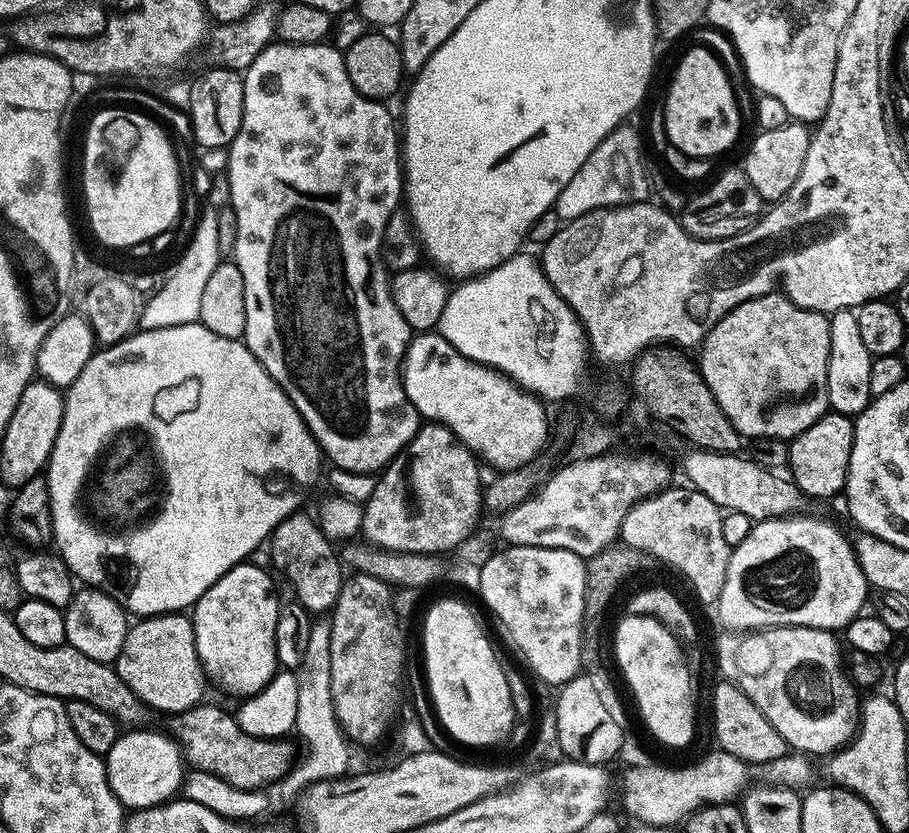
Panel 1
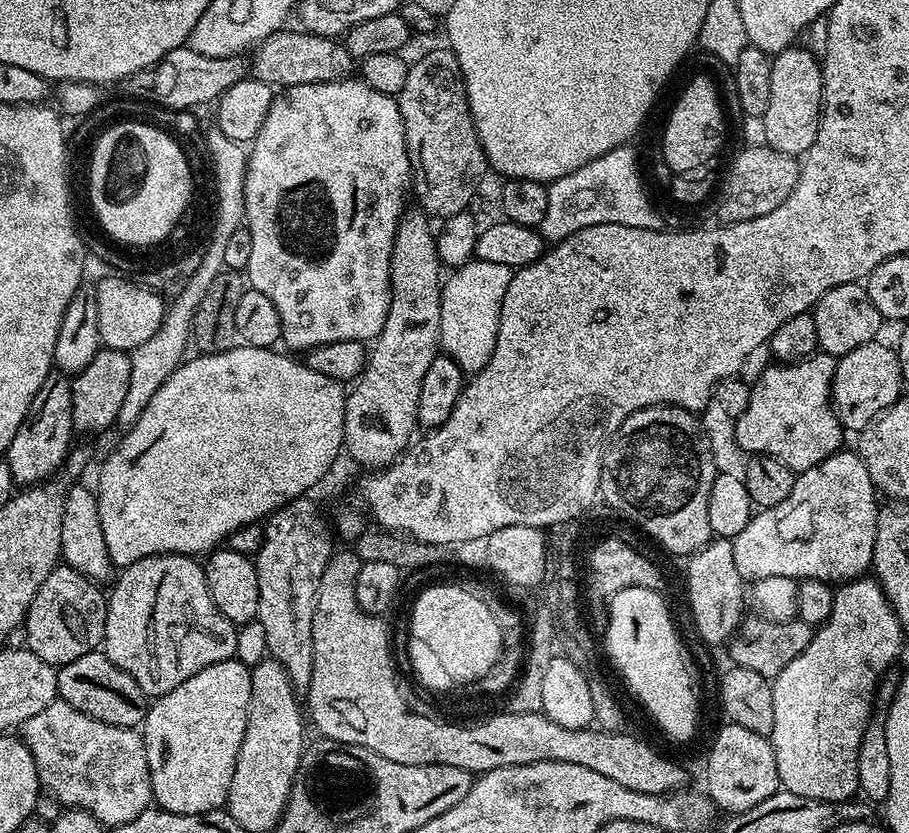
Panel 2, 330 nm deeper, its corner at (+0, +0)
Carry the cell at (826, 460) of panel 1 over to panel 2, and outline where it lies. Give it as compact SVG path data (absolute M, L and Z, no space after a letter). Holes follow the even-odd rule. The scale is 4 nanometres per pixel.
M817 350L804 360L766 369L752 384L746 410L735 417L737 446L747 454L774 458L797 474L841 451L846 432L832 408L836 362L837 357Z

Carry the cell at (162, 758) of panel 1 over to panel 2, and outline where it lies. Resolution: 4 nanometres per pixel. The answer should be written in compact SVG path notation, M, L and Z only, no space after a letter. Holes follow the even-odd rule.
M233 658L214 666L206 666L206 670L198 670L194 678L186 678L182 686L174 686L174 690L155 697L149 703L142 735L146 746L146 766L150 766L152 799L159 807L165 808L170 814L193 816L214 812L227 805L238 750L246 734L251 693L251 667Z

